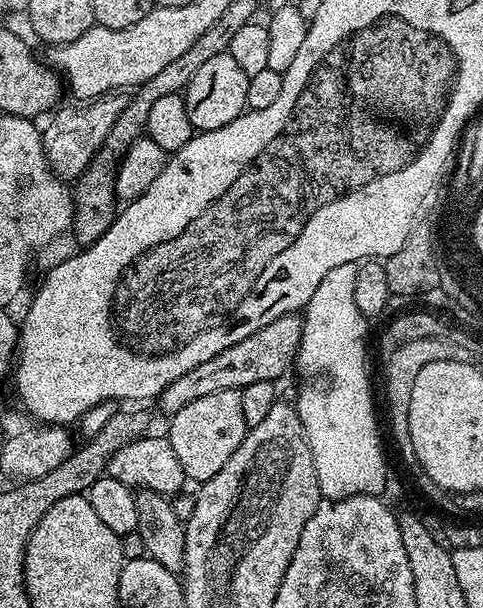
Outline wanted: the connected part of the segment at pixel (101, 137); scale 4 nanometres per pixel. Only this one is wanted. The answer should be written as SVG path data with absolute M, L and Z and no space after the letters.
M112 92L103 95L102 98L84 101L79 106L67 106L56 109L46 119L47 127L42 127L43 151L47 162L51 166L55 177L60 180L77 180L90 164L91 159L103 146L103 142L109 136L109 128L117 124L117 118L121 116L128 99L122 93Z

